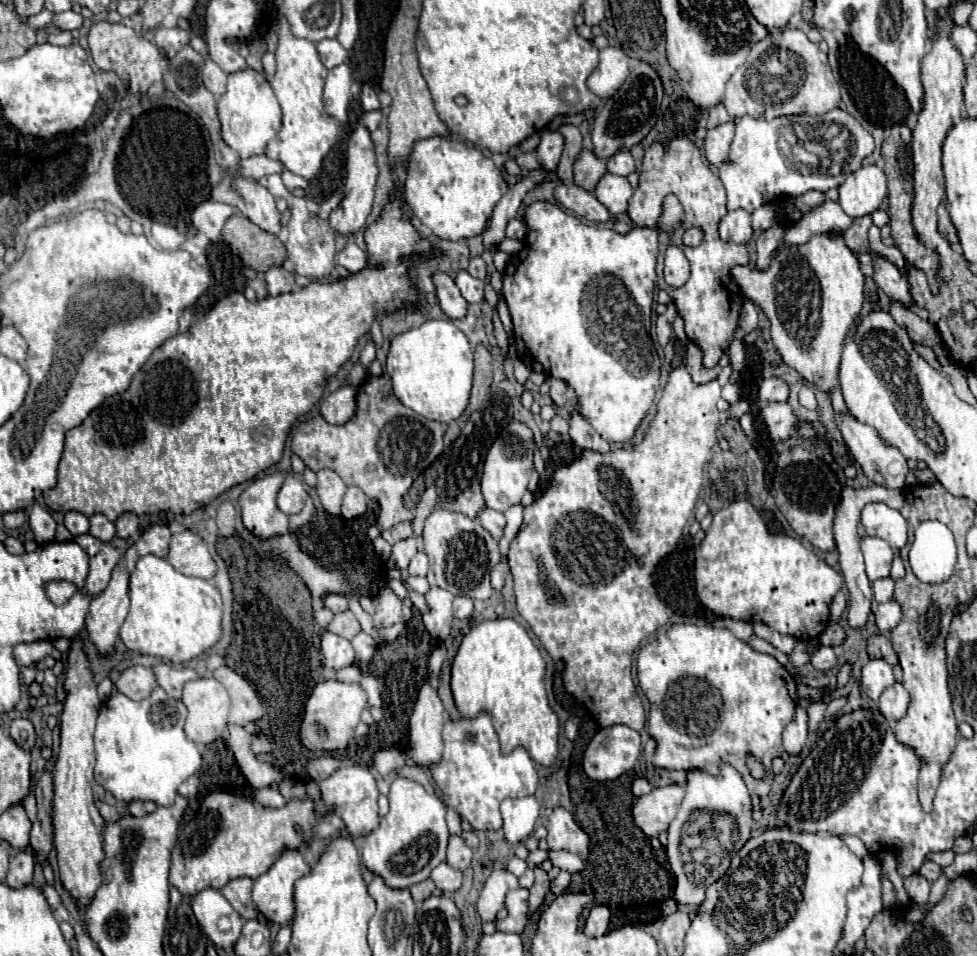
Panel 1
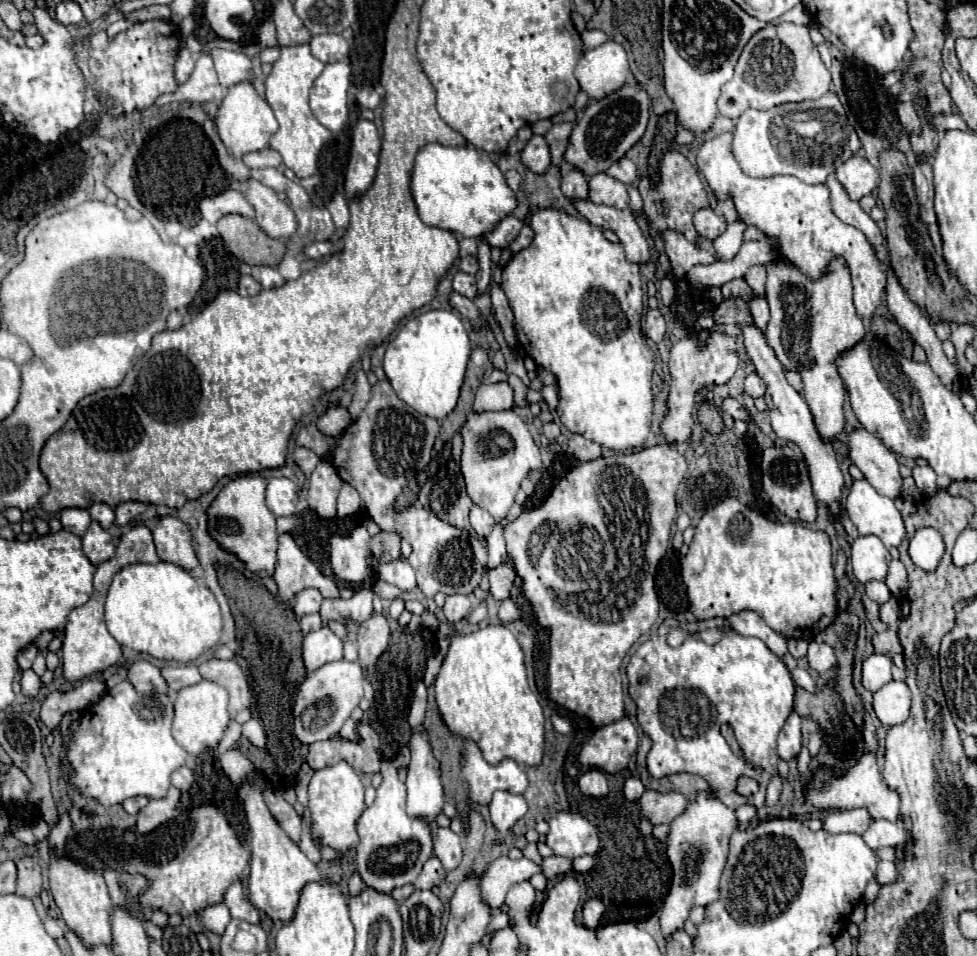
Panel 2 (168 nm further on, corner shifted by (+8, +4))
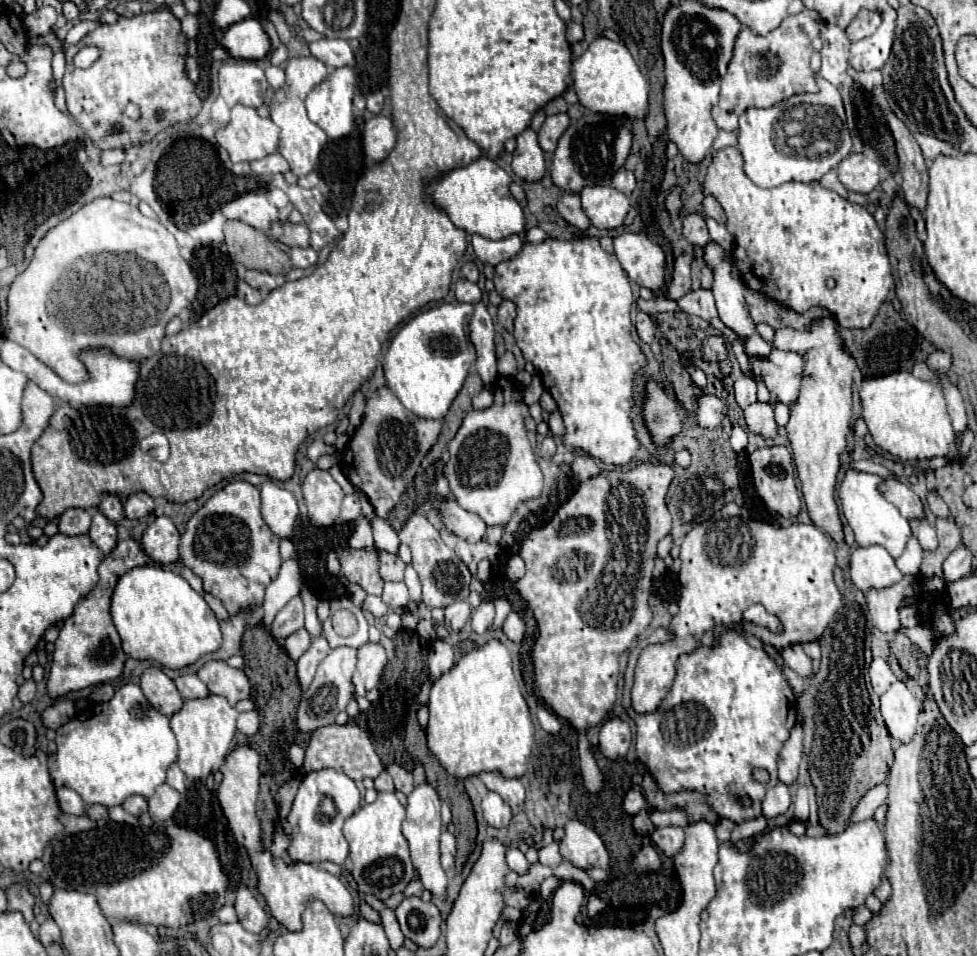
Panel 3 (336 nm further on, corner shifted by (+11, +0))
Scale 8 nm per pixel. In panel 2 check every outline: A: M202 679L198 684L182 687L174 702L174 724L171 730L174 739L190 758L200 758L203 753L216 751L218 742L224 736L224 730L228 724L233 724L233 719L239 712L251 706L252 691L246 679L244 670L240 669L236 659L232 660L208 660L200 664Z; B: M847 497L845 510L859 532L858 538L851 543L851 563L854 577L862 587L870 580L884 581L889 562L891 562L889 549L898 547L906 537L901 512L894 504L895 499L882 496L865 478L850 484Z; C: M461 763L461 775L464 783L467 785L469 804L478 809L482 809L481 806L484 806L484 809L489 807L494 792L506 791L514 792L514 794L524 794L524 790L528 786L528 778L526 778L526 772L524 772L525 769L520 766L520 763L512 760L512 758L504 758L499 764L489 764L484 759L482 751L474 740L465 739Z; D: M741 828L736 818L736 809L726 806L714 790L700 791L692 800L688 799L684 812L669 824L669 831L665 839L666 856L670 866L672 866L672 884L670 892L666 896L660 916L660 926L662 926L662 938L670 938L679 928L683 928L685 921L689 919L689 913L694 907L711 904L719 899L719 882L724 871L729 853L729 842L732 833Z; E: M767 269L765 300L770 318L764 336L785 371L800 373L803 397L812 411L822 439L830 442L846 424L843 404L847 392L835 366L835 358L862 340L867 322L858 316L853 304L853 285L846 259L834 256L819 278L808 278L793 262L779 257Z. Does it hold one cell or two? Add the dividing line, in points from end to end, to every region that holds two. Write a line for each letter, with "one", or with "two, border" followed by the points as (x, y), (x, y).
A: two, border (203, 679), (215, 681), (227, 692), (228, 703), (226, 708), (232, 720)
B: two, border (859, 535), (871, 533), (888, 549)
C: one
D: one
E: one

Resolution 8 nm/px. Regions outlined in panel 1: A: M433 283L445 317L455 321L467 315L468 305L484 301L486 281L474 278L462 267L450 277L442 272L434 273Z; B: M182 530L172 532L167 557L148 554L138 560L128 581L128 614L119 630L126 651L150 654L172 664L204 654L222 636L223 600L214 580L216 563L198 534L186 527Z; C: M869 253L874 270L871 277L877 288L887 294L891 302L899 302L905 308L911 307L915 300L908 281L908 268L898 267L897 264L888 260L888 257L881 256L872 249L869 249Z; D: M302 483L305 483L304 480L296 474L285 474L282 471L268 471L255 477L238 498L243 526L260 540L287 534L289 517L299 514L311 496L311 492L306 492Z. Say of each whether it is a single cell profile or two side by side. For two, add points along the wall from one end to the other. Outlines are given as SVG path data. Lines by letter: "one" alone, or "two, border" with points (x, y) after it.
A: two, border (454, 277), (455, 285), (469, 303)
B: two, border (167, 557), (166, 559), (170, 564), (186, 575), (195, 577), (213, 576)
C: one
D: two, border (286, 474), (277, 491), (275, 504), (289, 516)

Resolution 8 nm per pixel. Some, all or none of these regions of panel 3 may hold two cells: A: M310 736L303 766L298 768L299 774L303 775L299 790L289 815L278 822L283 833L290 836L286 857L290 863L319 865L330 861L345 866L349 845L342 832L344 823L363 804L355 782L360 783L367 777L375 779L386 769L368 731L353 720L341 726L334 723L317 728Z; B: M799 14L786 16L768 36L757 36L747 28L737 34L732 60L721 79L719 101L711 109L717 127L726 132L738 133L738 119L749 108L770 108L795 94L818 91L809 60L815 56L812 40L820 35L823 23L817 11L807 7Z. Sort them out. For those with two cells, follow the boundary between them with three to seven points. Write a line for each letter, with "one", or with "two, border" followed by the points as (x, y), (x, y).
A: two, border (302, 774), (323, 767), (330, 767), (336, 771), (343, 772), (354, 782)
B: one

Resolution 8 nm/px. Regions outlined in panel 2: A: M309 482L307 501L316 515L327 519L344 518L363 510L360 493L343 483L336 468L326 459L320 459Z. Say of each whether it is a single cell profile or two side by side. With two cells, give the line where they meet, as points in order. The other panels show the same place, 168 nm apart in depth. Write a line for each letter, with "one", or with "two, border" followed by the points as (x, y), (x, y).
A: two, border (343, 483), (336, 496), (337, 515)

